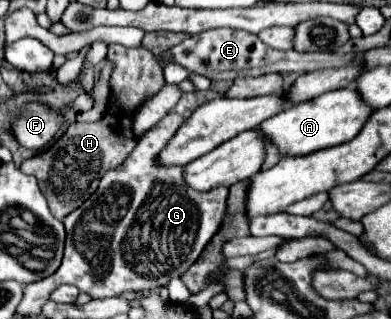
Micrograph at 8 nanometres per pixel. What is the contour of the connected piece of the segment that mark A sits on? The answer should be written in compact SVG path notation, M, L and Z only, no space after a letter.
M346 87L346 89L322 93L320 97L314 97L314 101L292 105L284 109L282 113L262 121L260 127L268 137L272 137L272 143L284 155L294 157L294 155L308 155L318 149L334 147L334 145L354 139L364 127L364 123L368 121L372 111L374 109L370 109L370 105L366 105L366 101L360 99L360 93L354 87Z

